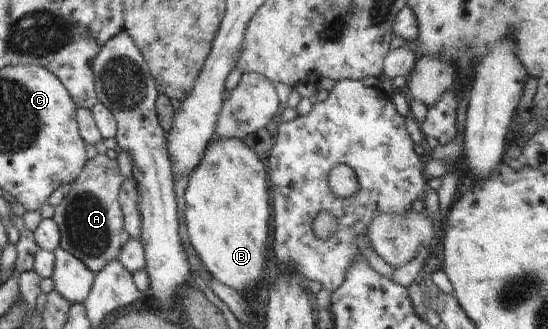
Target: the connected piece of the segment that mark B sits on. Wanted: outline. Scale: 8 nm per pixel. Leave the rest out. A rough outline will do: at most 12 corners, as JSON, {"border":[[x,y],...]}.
{"border":[[210,140],[188,177],[189,241],[249,295],[269,241],[264,162]]}

